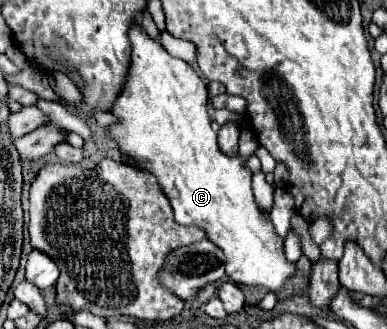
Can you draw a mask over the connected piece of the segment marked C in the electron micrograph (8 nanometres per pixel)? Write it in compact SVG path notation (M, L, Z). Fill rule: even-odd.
M138 24L130 26L130 44L132 58L126 72L126 84L116 96L110 114L116 116L116 122L106 128L106 136L112 138L118 148L134 160L138 168L144 168L156 176L160 190L170 200L174 218L182 226L196 226L206 232L206 238L214 242L226 256L226 274L232 282L264 286L272 292L282 292L284 286L298 274L296 262L290 262L284 254L284 238L276 232L272 220L256 204L250 178L252 170L246 166L246 160L254 154L258 142L254 140L252 130L242 130L242 142L236 156L228 156L218 148L216 132L210 126L208 116L208 88L198 76L198 72L184 60L170 56L146 30Z

